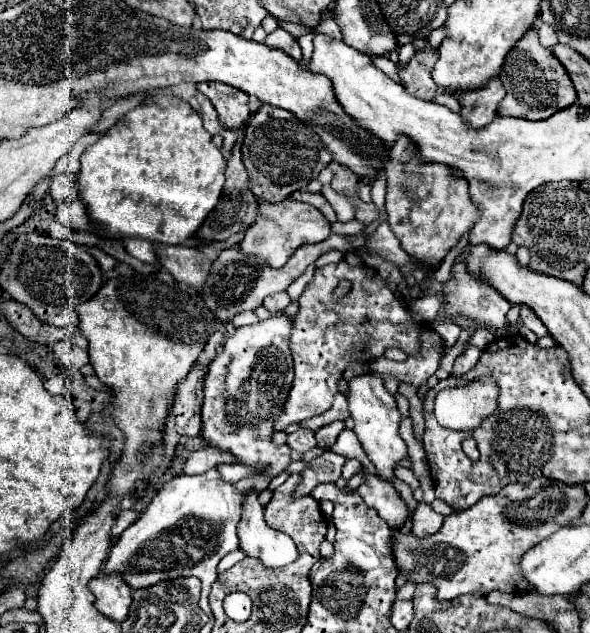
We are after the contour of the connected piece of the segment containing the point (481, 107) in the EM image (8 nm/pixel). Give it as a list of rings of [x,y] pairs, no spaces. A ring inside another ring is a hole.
[[[492,77],[490,83],[486,83],[480,89],[470,89],[464,91],[458,101],[462,103],[462,117],[472,125],[472,127],[484,127],[488,125],[498,111],[498,103],[504,99],[506,89],[500,81],[500,77]]]

